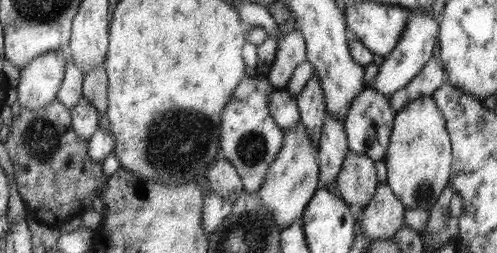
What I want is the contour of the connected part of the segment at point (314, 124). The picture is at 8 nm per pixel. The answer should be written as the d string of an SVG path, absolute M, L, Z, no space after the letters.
M313 73L297 99L302 116L301 122L307 127L309 134L315 140L316 148L318 148L318 142L322 137L323 125L328 114L326 94L321 79Z

